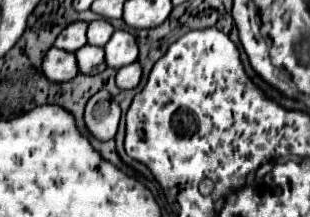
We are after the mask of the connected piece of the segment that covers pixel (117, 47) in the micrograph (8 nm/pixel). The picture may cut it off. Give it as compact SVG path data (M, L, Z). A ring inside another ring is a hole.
M115 30L103 50L105 50L105 64L115 70L137 60L137 42L125 30Z

